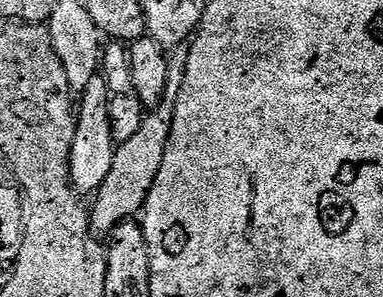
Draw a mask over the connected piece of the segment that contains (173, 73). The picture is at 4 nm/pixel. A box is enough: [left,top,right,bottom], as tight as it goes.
[89,43,190,237]

